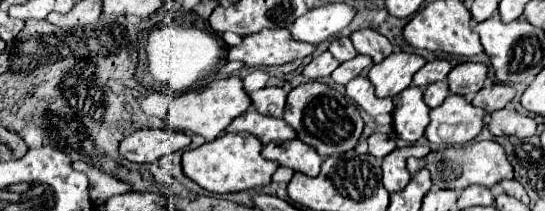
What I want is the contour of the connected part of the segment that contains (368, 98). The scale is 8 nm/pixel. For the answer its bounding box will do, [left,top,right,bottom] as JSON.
[346,75,394,117]

